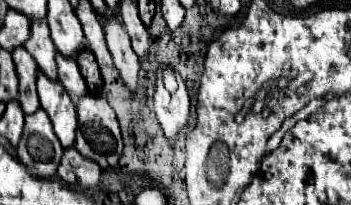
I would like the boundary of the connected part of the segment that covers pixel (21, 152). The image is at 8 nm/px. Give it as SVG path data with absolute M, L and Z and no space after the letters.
M43 108L25 116L23 136L17 146L19 160L39 178L53 178L63 154L63 146L53 132L51 120Z

